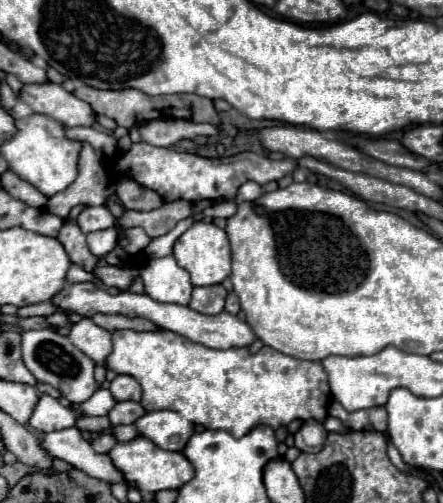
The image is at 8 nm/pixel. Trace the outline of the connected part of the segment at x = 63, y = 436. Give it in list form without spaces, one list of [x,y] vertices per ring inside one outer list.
[[[78,428],[48,432],[40,438],[40,446],[42,446],[42,450],[46,450],[48,456],[60,458],[60,460],[72,464],[74,468],[86,472],[92,478],[98,478],[108,484],[122,482],[122,484],[130,486],[130,482],[124,478],[124,474],[120,474],[120,470],[116,470],[110,456],[96,454],[92,450],[90,442],[86,442],[80,436]]]

